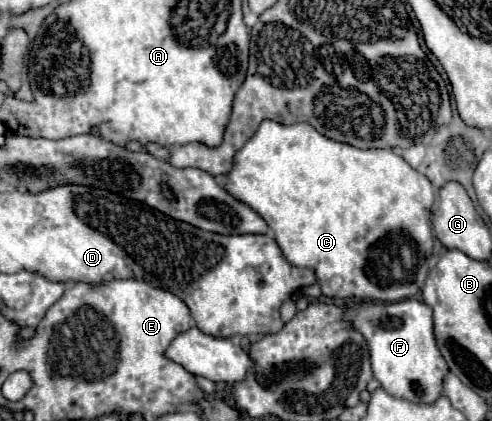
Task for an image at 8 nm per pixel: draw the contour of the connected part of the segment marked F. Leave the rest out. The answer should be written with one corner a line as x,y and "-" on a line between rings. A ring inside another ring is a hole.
402,299
398,303
376,303
376,301
350,301
344,305
344,319
350,323
350,329
364,335
370,349
372,373
380,381
382,389
394,397
408,399
414,403
432,403
442,395
442,379
448,371
446,361
442,359
434,331
432,331
432,309
418,299

